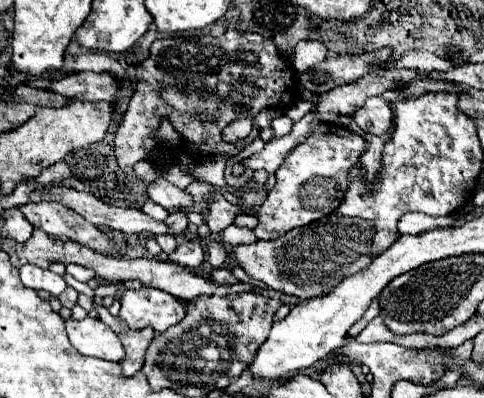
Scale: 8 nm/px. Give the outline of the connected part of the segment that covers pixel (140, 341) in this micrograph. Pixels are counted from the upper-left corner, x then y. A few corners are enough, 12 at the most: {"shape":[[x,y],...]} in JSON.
{"shape":[[98,304],[96,312],[118,332],[126,348],[120,362],[124,376],[144,366],[144,354],[154,338],[154,328],[132,332],[120,318]]}

